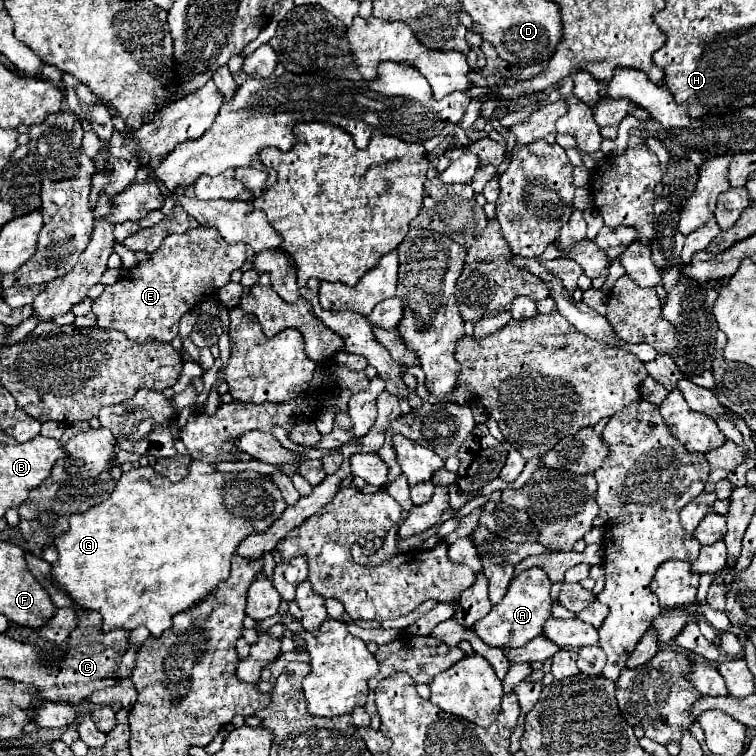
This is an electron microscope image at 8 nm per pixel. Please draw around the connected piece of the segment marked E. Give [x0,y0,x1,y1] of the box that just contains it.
[92,226,246,342]

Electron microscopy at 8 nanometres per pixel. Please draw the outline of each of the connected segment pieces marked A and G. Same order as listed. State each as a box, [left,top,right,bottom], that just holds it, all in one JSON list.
[[473,566,552,648],[50,460,286,636]]

